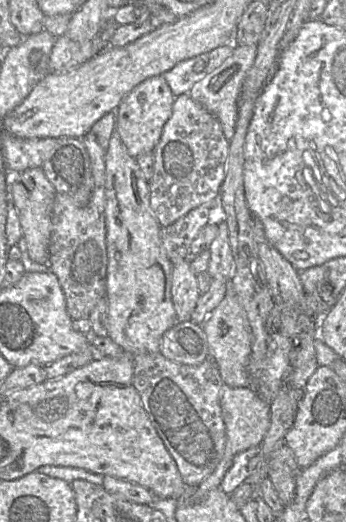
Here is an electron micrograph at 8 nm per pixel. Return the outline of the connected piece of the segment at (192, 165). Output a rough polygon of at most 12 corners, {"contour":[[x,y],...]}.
{"contour":[[189,93],[154,150],[161,227],[215,202],[229,142]]}

